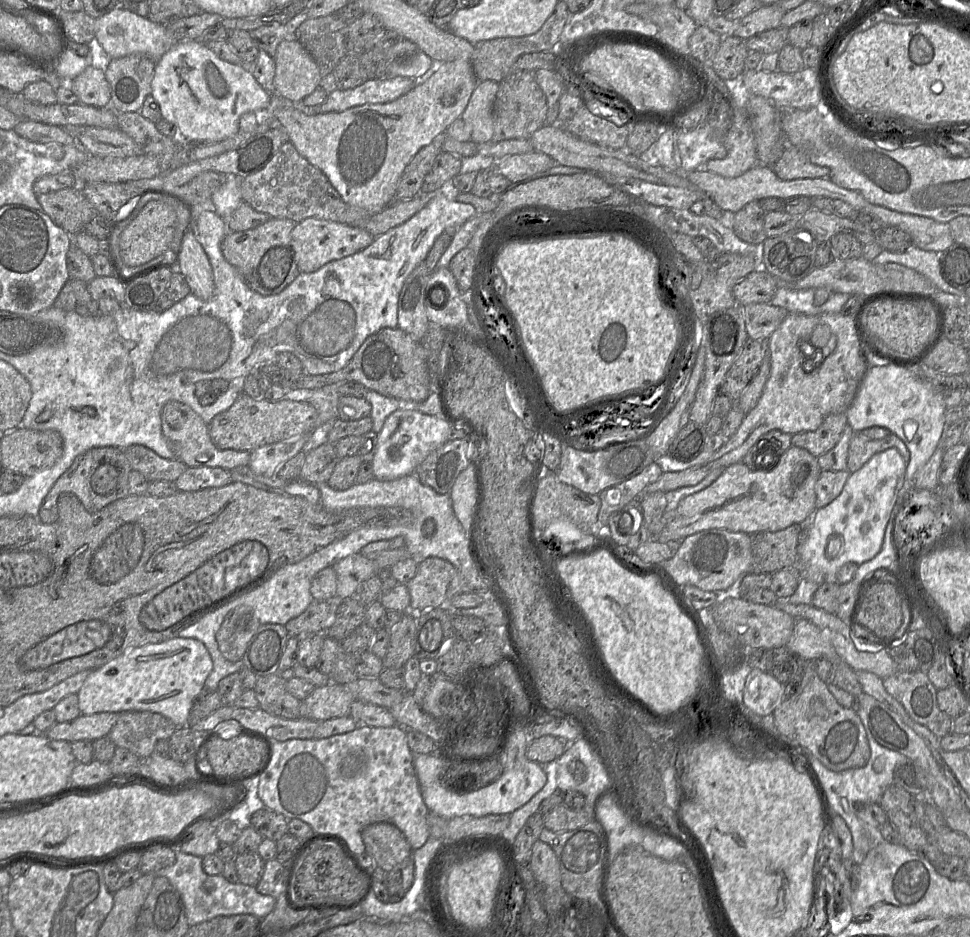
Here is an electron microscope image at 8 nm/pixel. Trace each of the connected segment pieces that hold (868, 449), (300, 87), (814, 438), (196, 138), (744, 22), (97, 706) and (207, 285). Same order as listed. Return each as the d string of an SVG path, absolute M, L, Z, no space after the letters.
M872 426L855 432L849 444L847 470L850 473L859 470L874 454L890 448L897 449L908 464L910 453L907 446L887 428Z
M283 40L277 47L274 92L300 103L320 86L323 76L310 53L297 40Z
M846 413L830 414L815 431L792 435L791 443L819 457L837 444L846 425L848 425Z
M179 40L155 63L154 74L151 83L151 94L160 107L162 118L175 125L180 139L189 143L212 143L225 140L237 134L241 116L247 112L262 112L268 108L272 99L272 94L263 89L246 65L235 65L220 59L206 46L206 43L203 43L201 40Z
M778 4L760 6L739 21L733 36L746 40L764 31L778 28L786 12Z
M176 637L131 648L92 670L77 693L82 715L149 711L163 715L178 728L188 725L194 698L213 670L206 646L194 638Z
M187 224L175 270L184 276L191 293L201 300L208 300L214 292L213 271L207 254L192 230Z

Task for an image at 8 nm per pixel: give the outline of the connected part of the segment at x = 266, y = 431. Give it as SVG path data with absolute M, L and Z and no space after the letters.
M241 393L230 408L218 414L208 424L209 436L219 449L252 451L296 435L310 434L316 428L317 411L307 400L284 397L278 401L256 400Z

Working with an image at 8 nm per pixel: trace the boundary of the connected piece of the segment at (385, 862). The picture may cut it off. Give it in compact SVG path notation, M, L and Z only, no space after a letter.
M370 824L362 830L361 837L365 852L373 858L375 866L385 870L402 870L412 857L411 846L393 824Z

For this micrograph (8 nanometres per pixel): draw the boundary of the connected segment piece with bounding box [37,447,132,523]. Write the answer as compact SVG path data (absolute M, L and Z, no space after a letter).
M99 447L79 455L47 494L37 515L38 519L42 523L54 523L59 517L59 499L63 494L74 494L89 512L98 512L105 506L129 496L128 480L131 471L131 465L121 448Z

